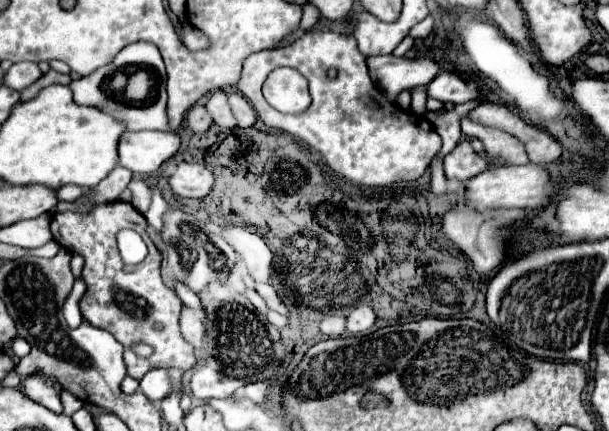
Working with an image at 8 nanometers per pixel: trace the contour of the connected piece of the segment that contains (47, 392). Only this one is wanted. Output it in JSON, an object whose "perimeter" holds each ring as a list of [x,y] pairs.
{"perimeter":[[[31,374],[31,376],[23,378],[23,392],[31,400],[43,404],[45,408],[49,408],[49,410],[53,410],[57,414],[63,412],[63,404],[61,404],[59,392],[55,390],[53,384],[47,384],[39,374]]]}

